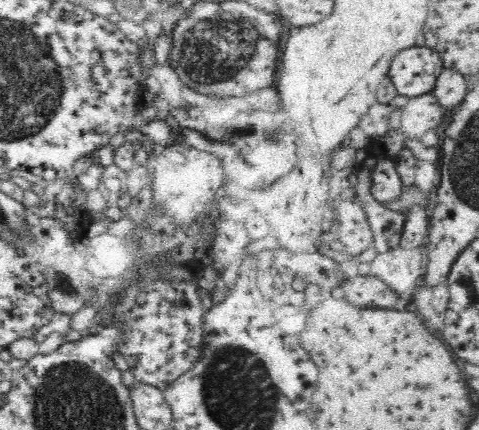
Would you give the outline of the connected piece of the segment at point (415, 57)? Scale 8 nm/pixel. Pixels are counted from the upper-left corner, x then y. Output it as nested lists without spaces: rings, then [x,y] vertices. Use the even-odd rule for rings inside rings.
[[[422,42],[400,51],[392,64],[390,78],[401,101],[429,93],[443,69],[440,54]]]

